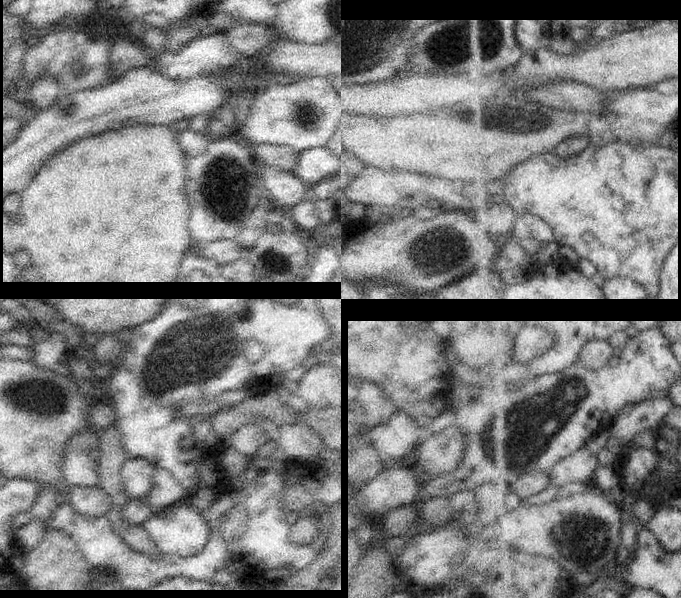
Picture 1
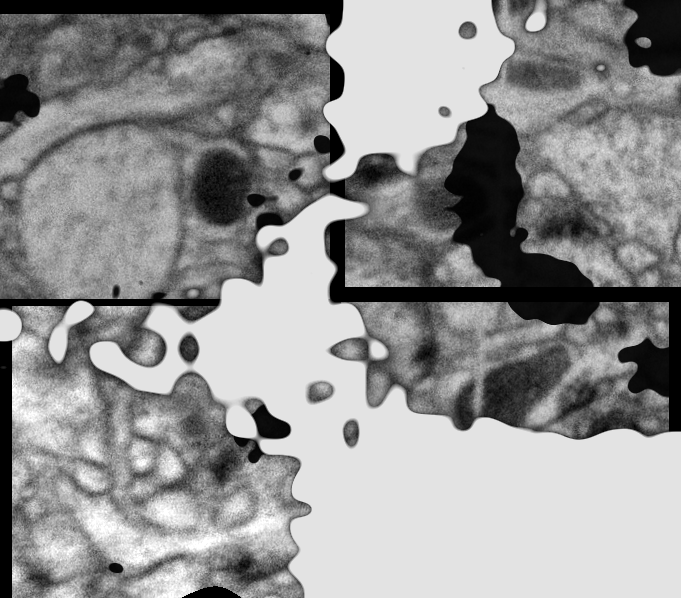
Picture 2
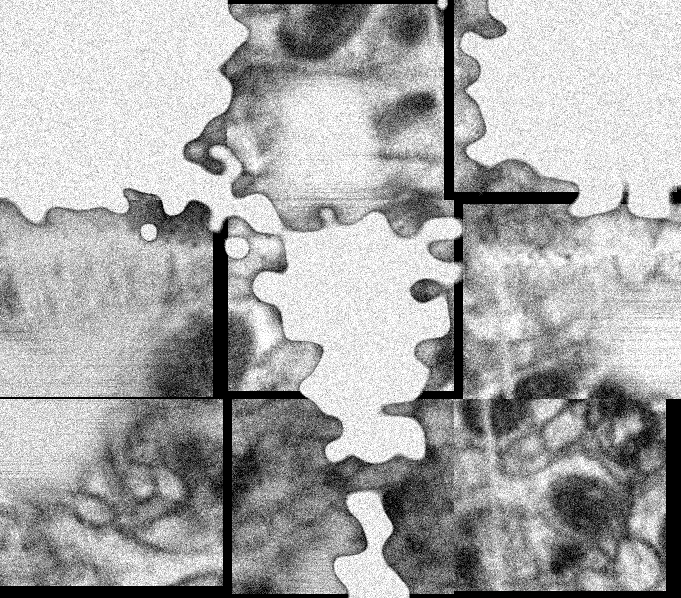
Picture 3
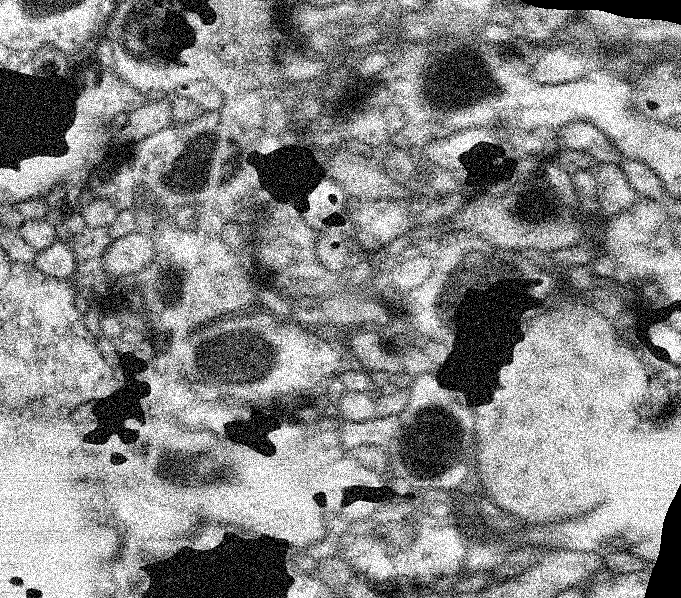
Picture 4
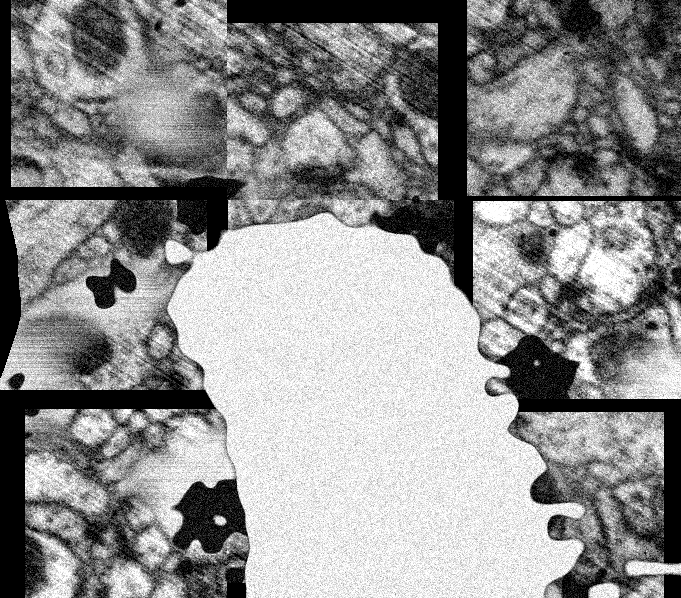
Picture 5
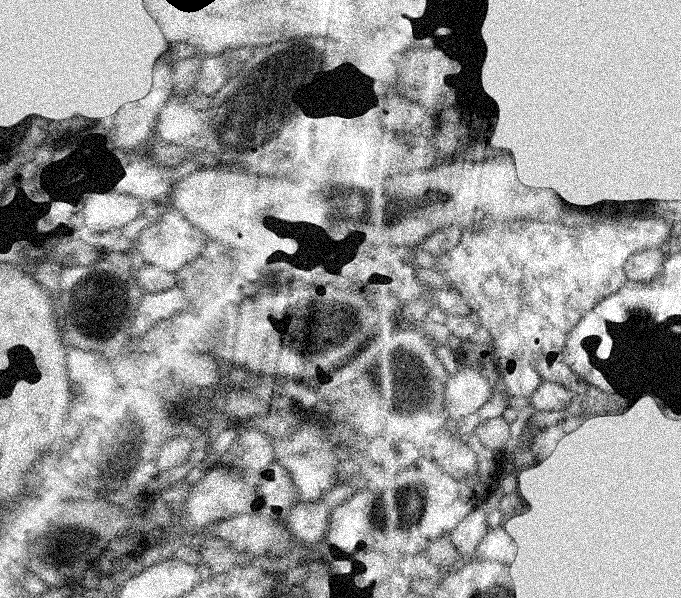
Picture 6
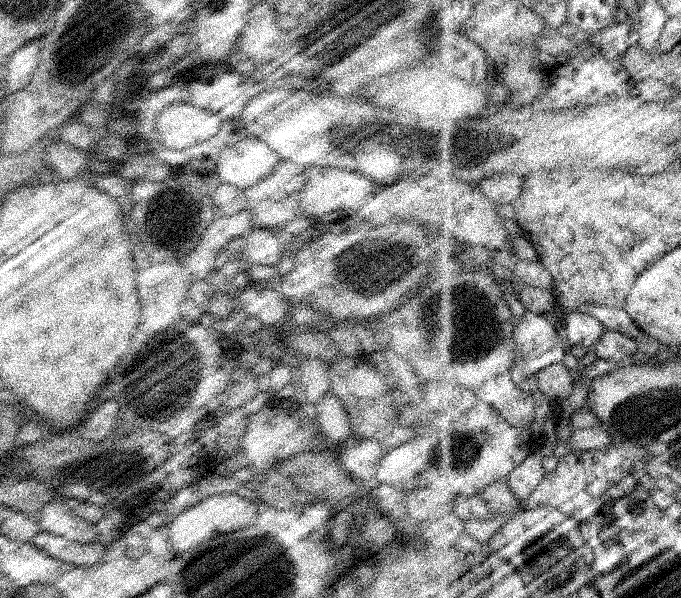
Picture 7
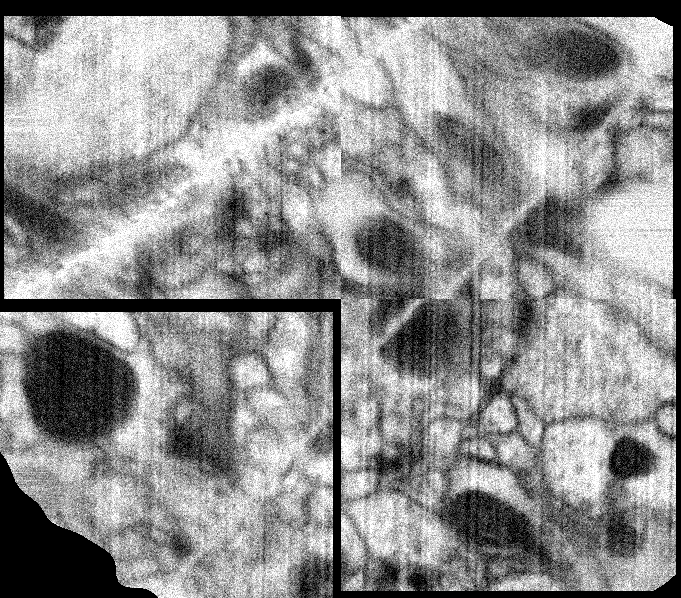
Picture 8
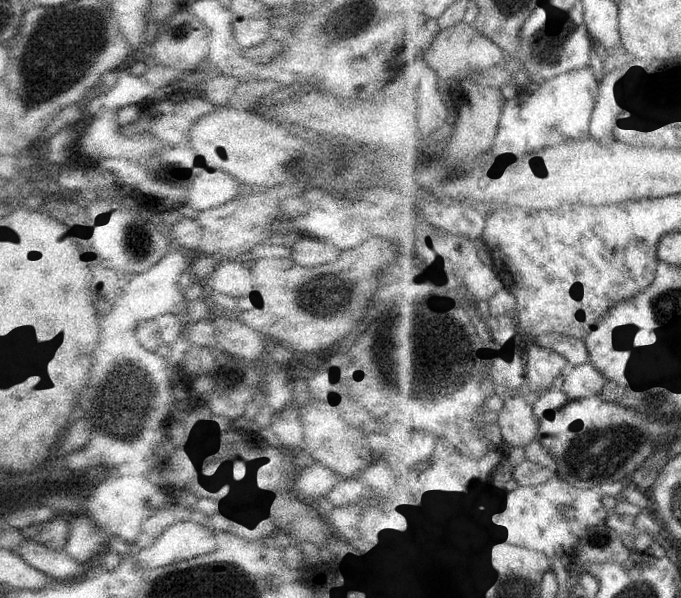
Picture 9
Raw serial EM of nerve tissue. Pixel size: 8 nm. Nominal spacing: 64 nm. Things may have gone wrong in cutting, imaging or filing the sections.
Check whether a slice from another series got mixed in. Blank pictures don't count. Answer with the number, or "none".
5

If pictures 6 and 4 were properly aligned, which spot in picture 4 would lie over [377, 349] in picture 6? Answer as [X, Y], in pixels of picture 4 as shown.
[189, 321]

